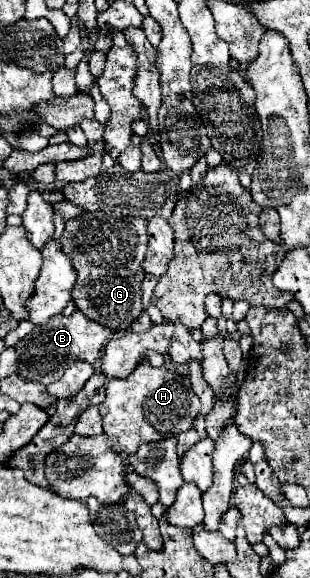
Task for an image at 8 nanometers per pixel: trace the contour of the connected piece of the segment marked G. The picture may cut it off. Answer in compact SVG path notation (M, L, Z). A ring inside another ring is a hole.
M82 212L80 216L66 222L66 228L60 236L60 248L70 258L76 270L76 286L72 290L72 300L76 306L94 322L110 326L118 332L130 328L130 324L142 314L142 290L140 284L144 280L142 260L148 248L148 228L144 218L112 218L112 214L104 212Z

